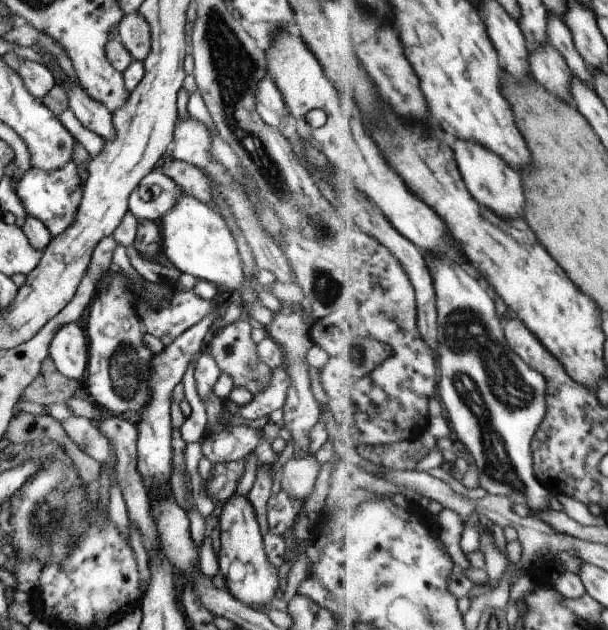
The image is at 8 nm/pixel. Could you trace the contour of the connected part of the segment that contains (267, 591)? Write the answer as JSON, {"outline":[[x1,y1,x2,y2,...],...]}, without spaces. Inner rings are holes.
{"outline":[[230,495,223,505,218,506,218,542,220,547,215,556,219,566,219,574,225,580,226,590,251,608,262,610,266,608,274,591,279,586,276,577,277,568,273,567,266,558,263,540,258,531,254,507,247,499,247,495]]}

